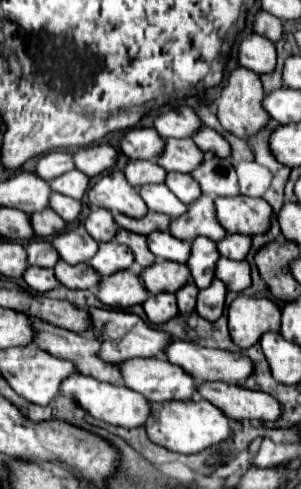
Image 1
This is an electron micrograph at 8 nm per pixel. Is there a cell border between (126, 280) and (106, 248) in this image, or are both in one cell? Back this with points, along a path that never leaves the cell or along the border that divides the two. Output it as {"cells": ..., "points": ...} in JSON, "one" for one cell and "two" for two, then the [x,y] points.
{"cells":"two","points":[[99,276],[115,273],[115,270],[131,269],[132,267],[134,267]]}

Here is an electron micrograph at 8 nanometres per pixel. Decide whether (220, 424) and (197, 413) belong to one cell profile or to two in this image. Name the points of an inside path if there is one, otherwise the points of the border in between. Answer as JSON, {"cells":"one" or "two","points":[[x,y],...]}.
{"cells":"one","points":[[216,428]]}

